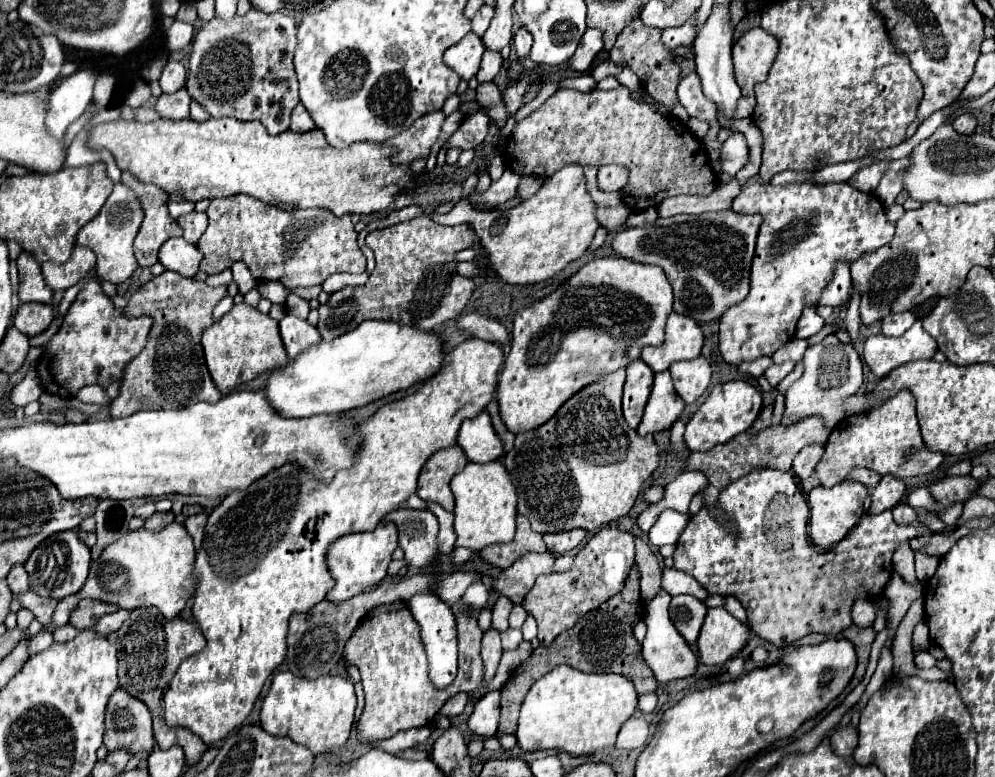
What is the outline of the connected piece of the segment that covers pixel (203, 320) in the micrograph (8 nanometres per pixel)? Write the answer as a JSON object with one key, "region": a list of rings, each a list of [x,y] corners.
{"region":[[[164,271],[162,275],[154,277],[152,281],[148,281],[146,285],[142,285],[138,291],[132,293],[130,303],[124,309],[124,313],[130,317],[150,315],[154,319],[154,325],[150,329],[148,343],[146,343],[144,351],[124,369],[120,395],[110,405],[112,419],[128,417],[140,409],[180,409],[180,407],[188,407],[198,401],[216,403],[222,399],[222,393],[216,389],[216,385],[208,373],[208,367],[206,367],[206,361],[202,355],[202,345],[200,345],[202,331],[214,323],[212,309],[218,305],[218,301],[222,297],[226,297],[226,287],[208,287],[202,281],[176,275],[176,271]]]}

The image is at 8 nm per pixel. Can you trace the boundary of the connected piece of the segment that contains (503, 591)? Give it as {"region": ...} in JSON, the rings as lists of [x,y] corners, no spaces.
{"region":[[[528,553],[518,559],[512,567],[504,569],[498,579],[492,583],[492,589],[500,595],[510,599],[512,603],[522,603],[526,593],[532,589],[536,577],[544,573],[552,573],[554,555],[552,553]]]}

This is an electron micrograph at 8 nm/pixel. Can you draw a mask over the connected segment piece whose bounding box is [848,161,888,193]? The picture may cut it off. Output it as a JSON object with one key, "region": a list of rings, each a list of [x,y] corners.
{"region":[[[882,161],[882,163],[874,163],[874,165],[870,165],[870,167],[864,167],[864,169],[860,169],[848,183],[850,183],[854,189],[858,189],[858,191],[872,193],[872,191],[876,191],[876,187],[878,187],[878,183],[880,183],[880,179],[882,179],[882,175],[884,175],[886,165],[888,165],[888,163]]]}

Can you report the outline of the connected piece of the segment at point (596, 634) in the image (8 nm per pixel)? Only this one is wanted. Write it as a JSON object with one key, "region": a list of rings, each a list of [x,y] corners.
{"region":[[[634,565],[624,589],[612,597],[610,601],[602,603],[598,609],[586,613],[572,629],[558,635],[558,639],[552,645],[540,645],[532,651],[532,655],[510,675],[506,685],[502,687],[502,715],[500,715],[500,733],[516,733],[516,723],[520,715],[522,701],[530,687],[546,675],[550,669],[558,665],[570,665],[578,671],[586,673],[618,673],[628,677],[638,693],[654,693],[658,689],[658,681],[652,675],[650,667],[642,659],[642,645],[636,641],[632,627],[644,617],[644,603],[640,599],[640,573]]]}

